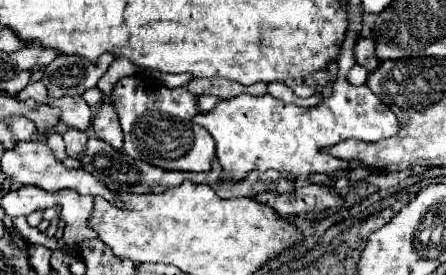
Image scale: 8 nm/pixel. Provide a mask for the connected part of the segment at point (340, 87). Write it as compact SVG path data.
M344 76L336 80L332 96L324 98L324 102L314 108L284 104L270 94L240 94L236 98L222 100L208 114L198 114L194 122L212 134L222 168L238 180L246 178L252 170L264 172L270 168L288 174L286 178L290 180L296 180L302 174L332 174L364 168L362 162L332 158L330 154L322 154L322 150L348 138L378 142L400 130L396 114L368 86L350 86Z

